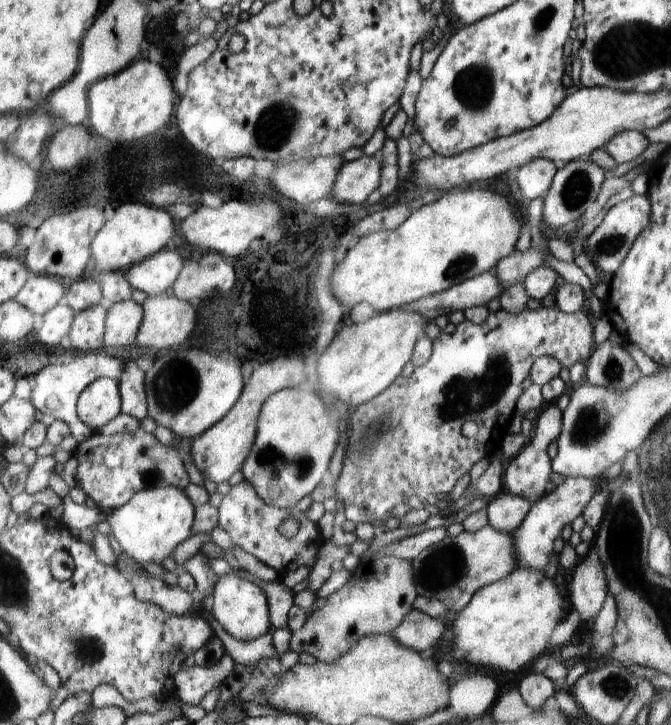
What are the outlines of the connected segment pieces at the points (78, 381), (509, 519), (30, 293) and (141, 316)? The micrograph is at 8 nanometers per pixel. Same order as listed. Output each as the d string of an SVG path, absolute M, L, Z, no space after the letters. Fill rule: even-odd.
M89 352L80 358L76 358L72 364L68 366L48 366L36 376L36 386L34 394L32 394L32 402L36 404L36 408L40 412L46 412L45 416L49 420L56 419L67 422L73 430L73 436L79 445L84 443L92 436L98 434L91 426L88 426L79 415L79 400L84 391L102 377L112 377L116 380L122 376L126 362L120 358L106 356L106 354L96 354Z
M504 490L487 501L485 512L492 528L504 534L513 534L523 525L533 503L524 496L514 496Z
M32 273L31 279L20 292L17 301L35 315L45 316L47 312L60 304L60 300L67 296L67 292L59 278Z
M133 299L108 305L106 342L114 348L128 348L138 343L145 319L145 308Z

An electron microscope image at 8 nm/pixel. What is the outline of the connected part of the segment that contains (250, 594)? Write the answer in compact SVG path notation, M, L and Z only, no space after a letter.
M232 572L217 579L214 585L211 602L208 605L220 626L234 638L251 641L262 636L268 630L268 604L261 586L249 580L238 580Z

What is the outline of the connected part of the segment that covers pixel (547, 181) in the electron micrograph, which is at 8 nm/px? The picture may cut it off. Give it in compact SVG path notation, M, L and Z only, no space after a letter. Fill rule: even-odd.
M531 159L524 167L517 168L517 182L522 195L528 200L544 197L551 189L552 178L559 173L549 159Z

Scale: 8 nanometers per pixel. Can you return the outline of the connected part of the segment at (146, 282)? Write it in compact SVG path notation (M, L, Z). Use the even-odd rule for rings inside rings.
M163 250L152 255L150 259L136 264L127 276L136 290L142 290L149 296L156 296L164 294L164 290L168 290L174 284L184 267L182 258L176 252Z

